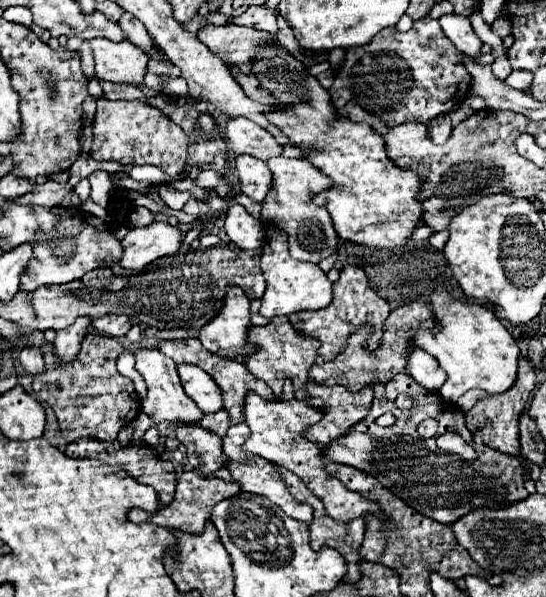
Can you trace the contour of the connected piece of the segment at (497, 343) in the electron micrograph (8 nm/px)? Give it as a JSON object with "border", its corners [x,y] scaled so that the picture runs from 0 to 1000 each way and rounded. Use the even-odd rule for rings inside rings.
{"border":[[[800,482],[789,492],[789,513],[800,526],[800,553],[767,553],[760,576],[800,600],[808,616],[819,623],[819,643],[804,653],[808,667],[833,677],[863,650],[881,650],[892,660],[929,657],[947,633],[951,580],[910,529],[877,509],[848,509],[826,503],[815,482]]]}

